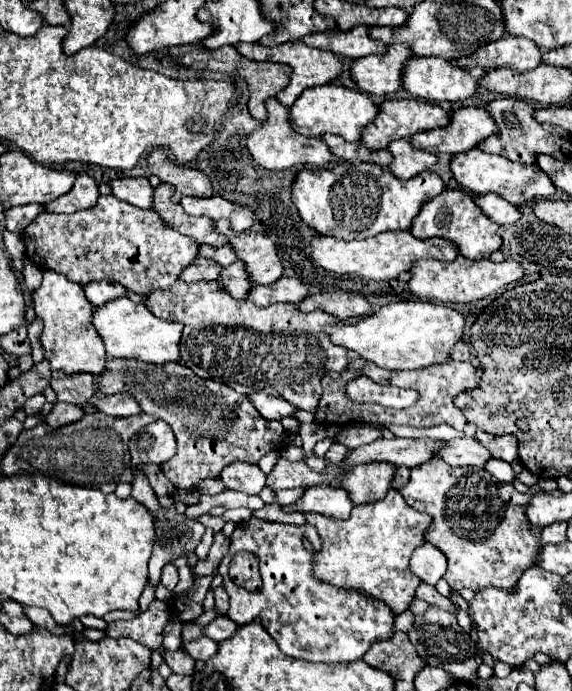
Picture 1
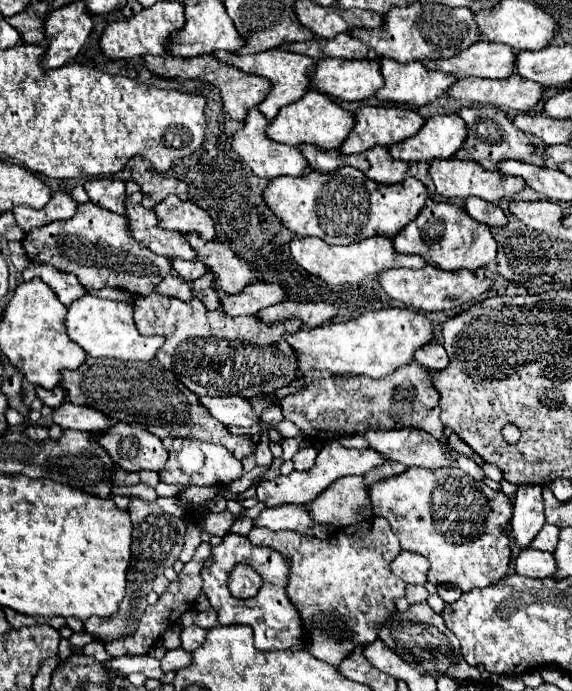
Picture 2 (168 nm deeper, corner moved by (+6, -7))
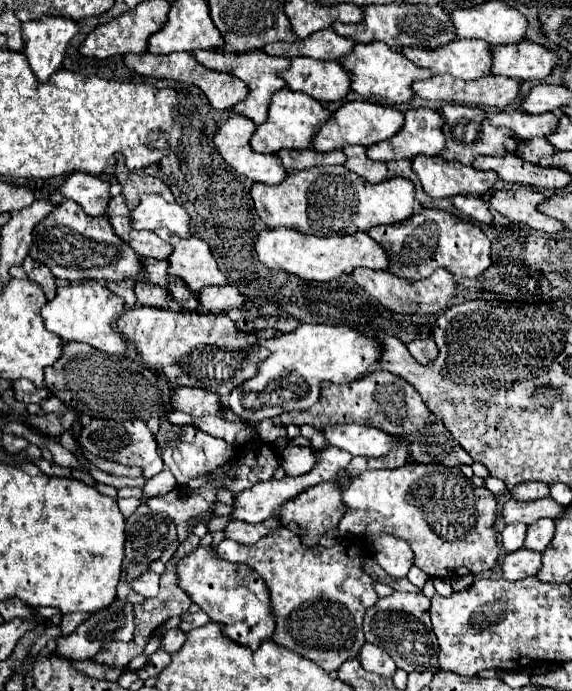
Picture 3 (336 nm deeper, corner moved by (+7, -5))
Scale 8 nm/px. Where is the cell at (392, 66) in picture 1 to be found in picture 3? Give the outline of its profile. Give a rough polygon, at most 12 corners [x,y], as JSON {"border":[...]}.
{"border":[[290,58],[286,88],[338,102],[350,76],[336,60]]}

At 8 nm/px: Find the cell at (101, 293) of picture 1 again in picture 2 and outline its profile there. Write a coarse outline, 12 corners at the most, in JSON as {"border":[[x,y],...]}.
{"border":[[29,264],[23,280],[39,276],[69,306],[87,294],[77,276],[49,264]]}

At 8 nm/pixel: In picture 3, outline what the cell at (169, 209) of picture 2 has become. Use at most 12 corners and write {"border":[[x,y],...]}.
{"border":[[156,194],[130,212],[134,230],[188,238],[188,214]]}

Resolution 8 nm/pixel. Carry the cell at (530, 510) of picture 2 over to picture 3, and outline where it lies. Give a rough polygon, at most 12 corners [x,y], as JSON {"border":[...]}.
{"border":[[526,524],[502,530],[502,546],[508,552],[522,548]]}

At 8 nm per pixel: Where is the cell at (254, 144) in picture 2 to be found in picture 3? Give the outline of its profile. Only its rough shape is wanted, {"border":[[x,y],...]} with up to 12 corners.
{"border":[[240,114],[214,134],[214,146],[236,174],[278,184],[276,154],[250,150],[256,126]]}

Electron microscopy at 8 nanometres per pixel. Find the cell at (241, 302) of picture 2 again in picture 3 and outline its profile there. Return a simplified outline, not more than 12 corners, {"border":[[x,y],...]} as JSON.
{"border":[[204,286],[204,310],[240,308],[246,298],[234,286]]}

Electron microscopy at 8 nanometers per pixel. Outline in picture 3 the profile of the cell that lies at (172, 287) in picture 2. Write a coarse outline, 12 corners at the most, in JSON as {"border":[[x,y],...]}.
{"border":[[150,282],[134,286],[140,306],[170,308],[172,298]]}

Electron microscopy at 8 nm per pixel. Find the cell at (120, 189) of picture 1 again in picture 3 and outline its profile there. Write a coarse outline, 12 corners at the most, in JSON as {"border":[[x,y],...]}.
{"border":[[72,172],[58,188],[90,216],[102,216],[108,182]]}

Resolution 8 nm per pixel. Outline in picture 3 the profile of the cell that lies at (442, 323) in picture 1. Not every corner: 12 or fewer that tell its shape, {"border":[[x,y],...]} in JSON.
{"border":[[300,324],[228,398],[252,426],[308,410],[380,358],[350,326]]}

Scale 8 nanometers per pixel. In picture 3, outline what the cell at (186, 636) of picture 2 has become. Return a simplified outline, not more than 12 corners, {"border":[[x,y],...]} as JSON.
{"border":[[168,630],[160,648],[174,654],[186,642],[182,630]]}

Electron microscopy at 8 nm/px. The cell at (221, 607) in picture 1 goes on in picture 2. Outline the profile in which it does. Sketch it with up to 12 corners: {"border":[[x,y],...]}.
{"border":[[213,608],[199,612],[195,624],[201,628],[217,626],[217,612]]}

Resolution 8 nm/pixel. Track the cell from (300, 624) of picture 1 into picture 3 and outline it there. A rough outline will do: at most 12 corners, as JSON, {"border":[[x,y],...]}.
{"border":[[198,546],[178,584],[224,636],[274,632],[264,580]]}

